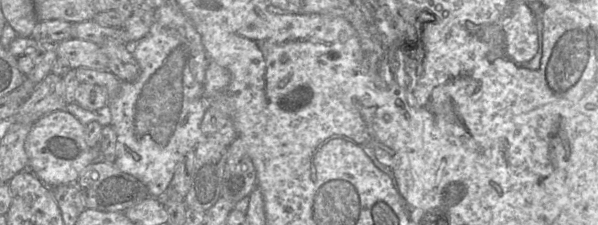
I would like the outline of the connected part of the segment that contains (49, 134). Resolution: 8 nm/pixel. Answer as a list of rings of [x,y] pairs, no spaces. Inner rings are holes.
[[[66,110],[51,112],[34,122],[25,143],[29,171],[50,188],[75,184],[81,173],[99,158],[99,147],[90,147],[85,141],[84,126]]]

